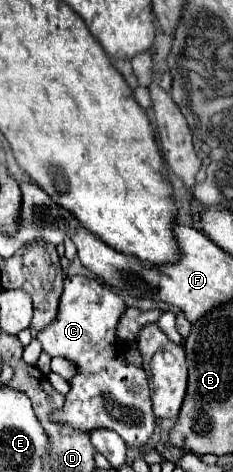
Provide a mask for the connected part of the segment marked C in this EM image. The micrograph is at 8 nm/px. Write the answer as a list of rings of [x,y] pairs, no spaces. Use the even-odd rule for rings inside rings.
[[[82,275],[66,277],[58,315],[50,327],[46,327],[36,337],[42,343],[44,353],[50,357],[70,359],[77,366],[76,374],[69,380],[70,390],[64,407],[52,417],[60,423],[84,429],[86,433],[98,427],[114,429],[126,441],[126,445],[144,445],[154,431],[154,413],[146,371],[142,367],[128,365],[124,361],[122,345],[116,341],[116,325],[124,311],[124,299],[110,287]],[[114,407],[120,407],[120,417],[112,415]]]

